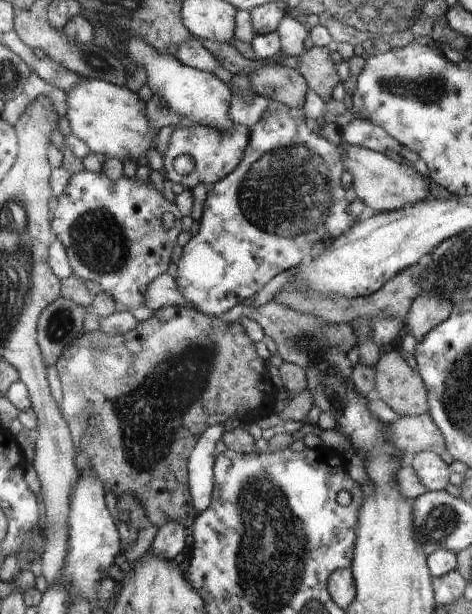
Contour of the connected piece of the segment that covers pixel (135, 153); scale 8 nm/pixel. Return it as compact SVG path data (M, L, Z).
M85 79L80 81L74 87L74 91L67 93L67 95L66 118L68 118L72 133L74 137L84 141L88 145L88 149L94 154L102 153L108 158L117 157L122 162L124 159L137 162L140 158L145 157L149 150L154 149L154 140L159 130L152 125L151 117L147 111L147 103L139 99L138 93L134 90L130 90L126 86L114 85L106 80Z

